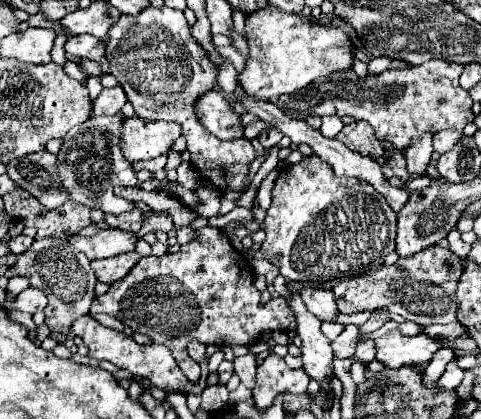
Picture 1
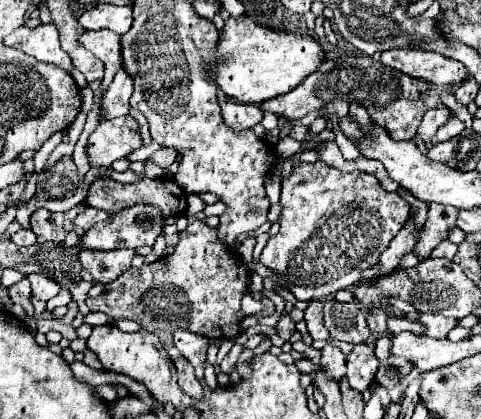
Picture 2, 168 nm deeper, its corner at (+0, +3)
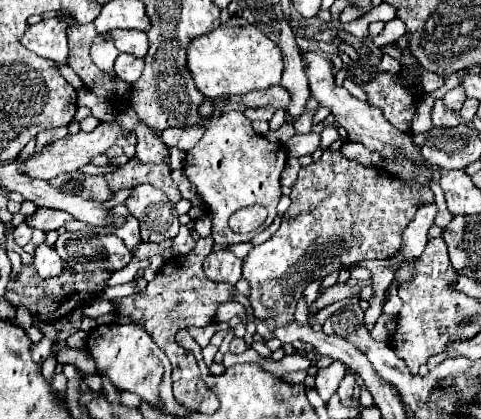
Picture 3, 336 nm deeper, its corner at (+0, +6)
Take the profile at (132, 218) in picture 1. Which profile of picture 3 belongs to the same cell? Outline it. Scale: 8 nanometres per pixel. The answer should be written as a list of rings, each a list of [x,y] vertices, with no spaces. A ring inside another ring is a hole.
[[[37,208],[33,216],[29,216],[25,222],[31,228],[41,228],[41,230],[57,230],[71,222],[73,216],[61,210],[51,210],[51,208]]]

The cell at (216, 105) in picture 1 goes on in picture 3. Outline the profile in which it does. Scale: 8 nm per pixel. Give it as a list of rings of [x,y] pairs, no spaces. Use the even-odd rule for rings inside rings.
[[[245,108],[245,110],[243,110],[245,118],[251,120],[251,122],[255,122],[255,120],[271,120],[273,112],[275,112],[275,110],[263,110],[263,108]]]

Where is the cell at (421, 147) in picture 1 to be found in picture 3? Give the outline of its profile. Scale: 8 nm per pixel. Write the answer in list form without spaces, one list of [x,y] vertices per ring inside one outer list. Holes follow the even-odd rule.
[[[457,86],[457,88],[453,88],[451,92],[447,92],[443,96],[443,104],[445,104],[445,108],[449,108],[453,112],[459,112],[459,108],[463,104],[463,98],[465,98],[465,92],[463,92],[463,88]]]

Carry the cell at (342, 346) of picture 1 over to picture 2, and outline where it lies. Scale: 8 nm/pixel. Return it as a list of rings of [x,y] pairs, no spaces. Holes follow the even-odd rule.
[[[325,345],[321,349],[321,365],[323,371],[327,373],[327,377],[341,381],[345,377],[345,355],[341,353],[341,349]]]

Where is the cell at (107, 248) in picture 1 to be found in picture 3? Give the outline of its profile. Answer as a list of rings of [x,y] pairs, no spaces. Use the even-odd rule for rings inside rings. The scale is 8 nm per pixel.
[[[135,186],[131,188],[125,206],[141,224],[143,242],[161,242],[177,236],[179,220],[175,204],[161,190],[155,190],[153,186]]]

